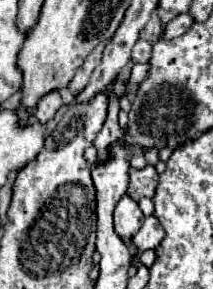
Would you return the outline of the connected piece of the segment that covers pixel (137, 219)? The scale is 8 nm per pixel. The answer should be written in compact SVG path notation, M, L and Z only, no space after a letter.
M123 196L115 206L115 232L125 240L131 238L143 224L143 212L137 202L129 196Z

